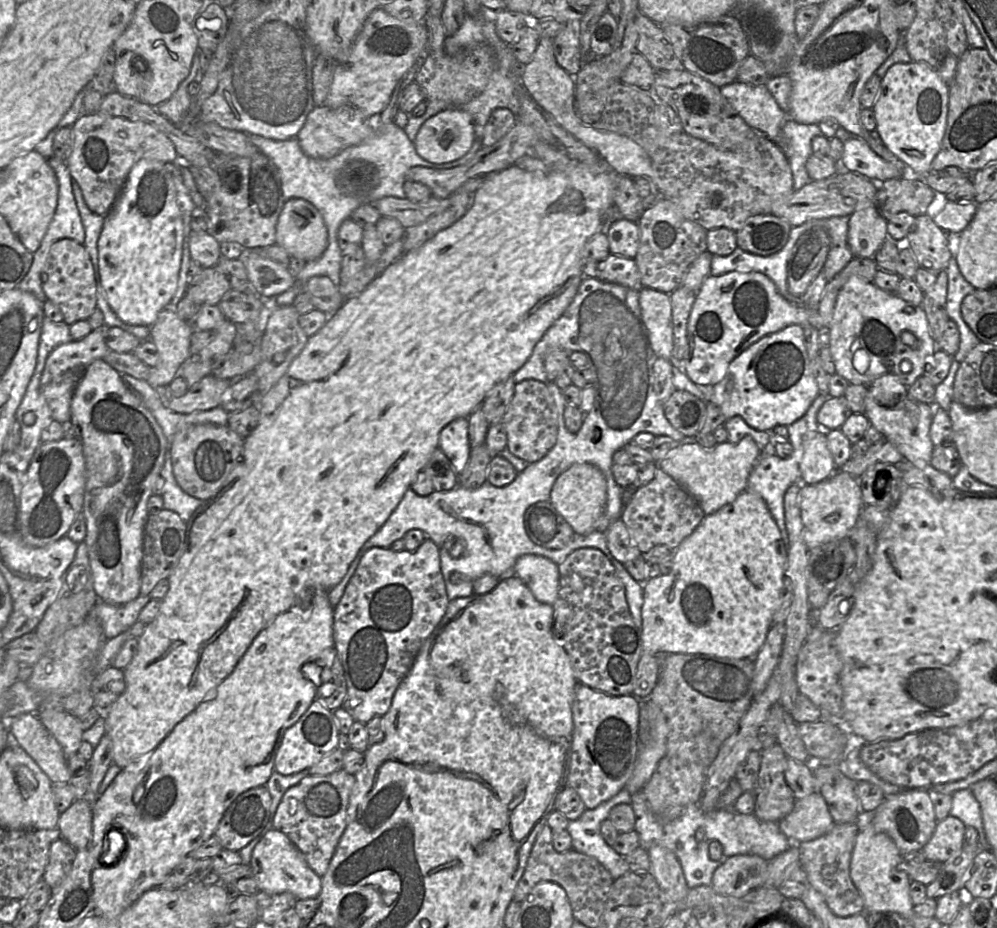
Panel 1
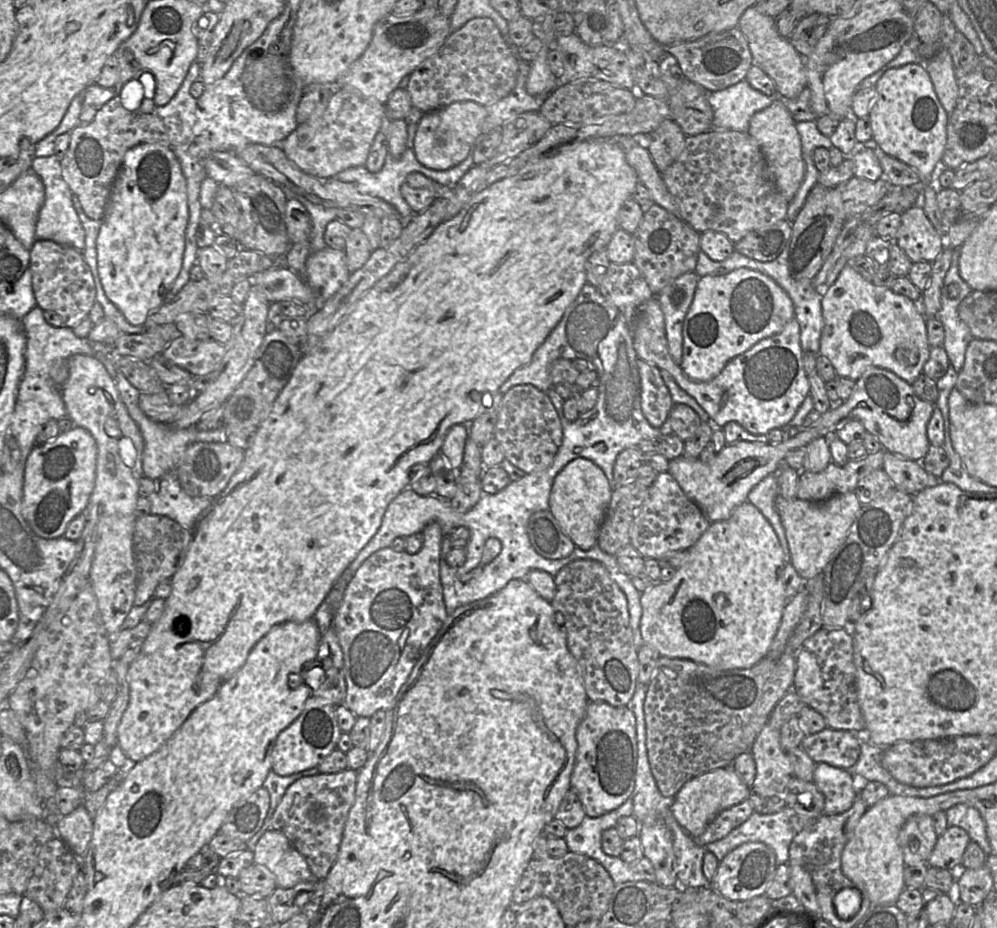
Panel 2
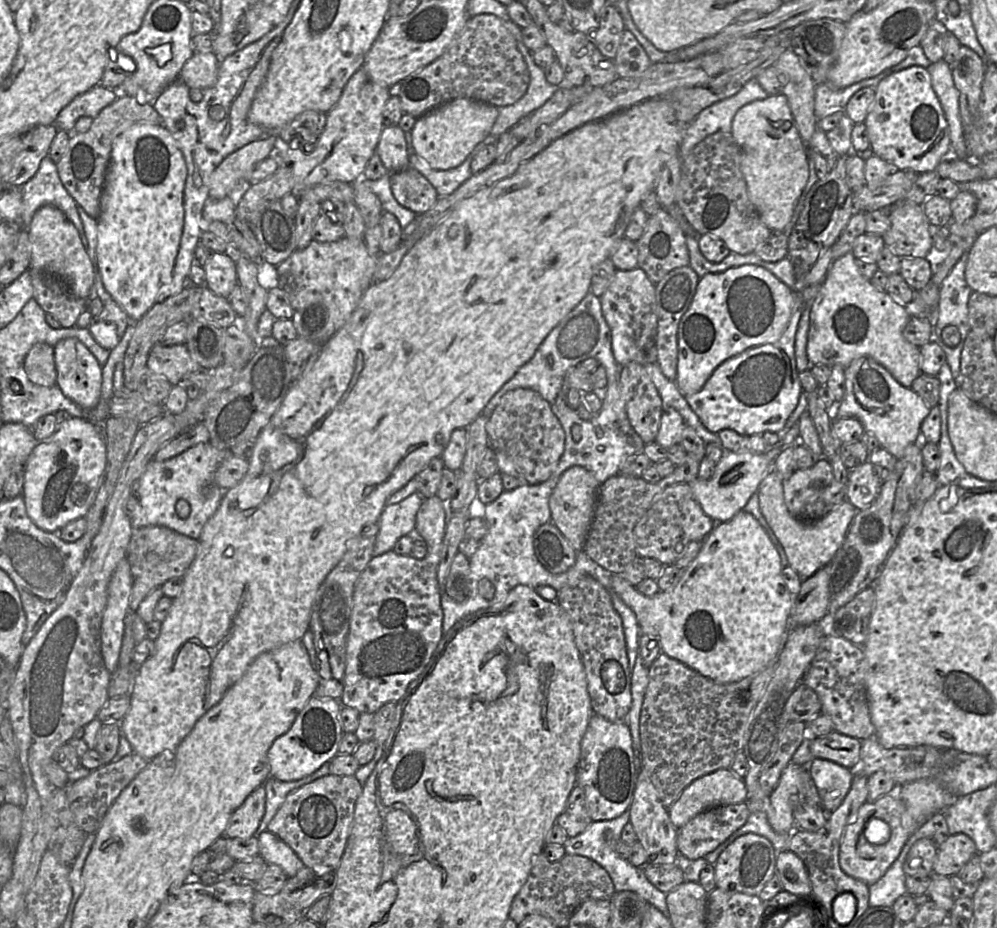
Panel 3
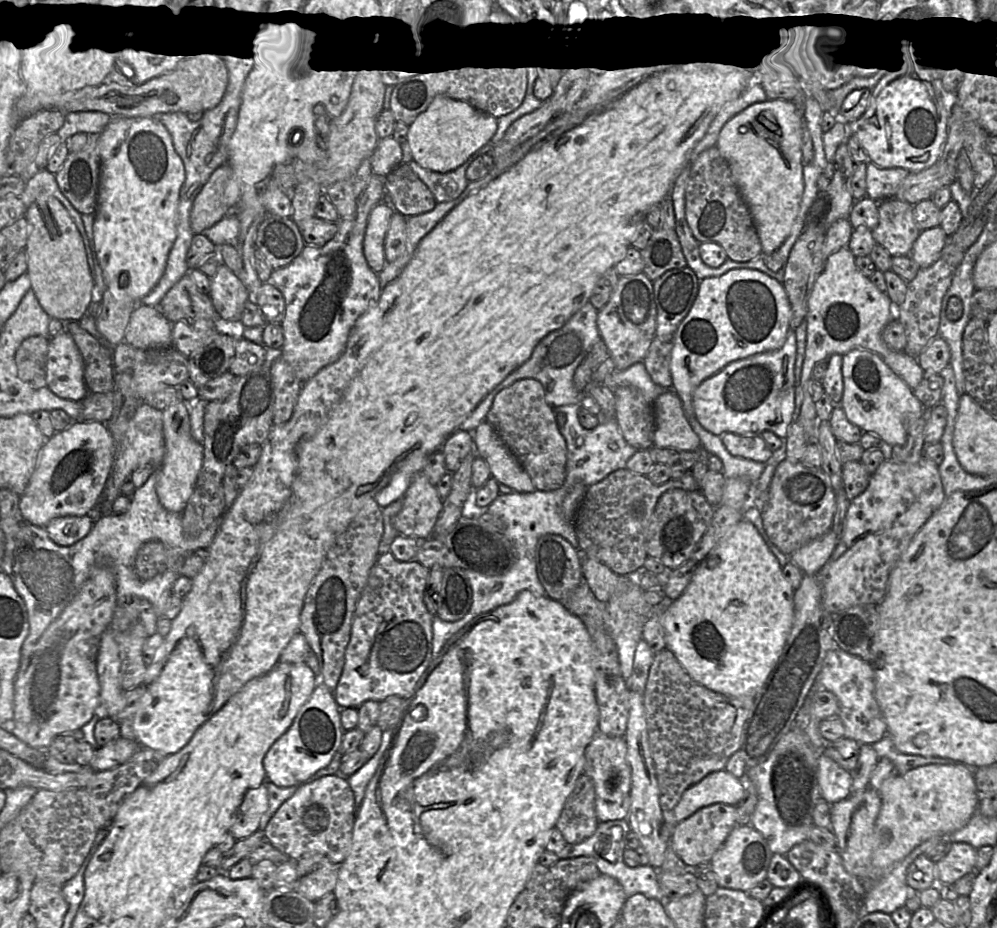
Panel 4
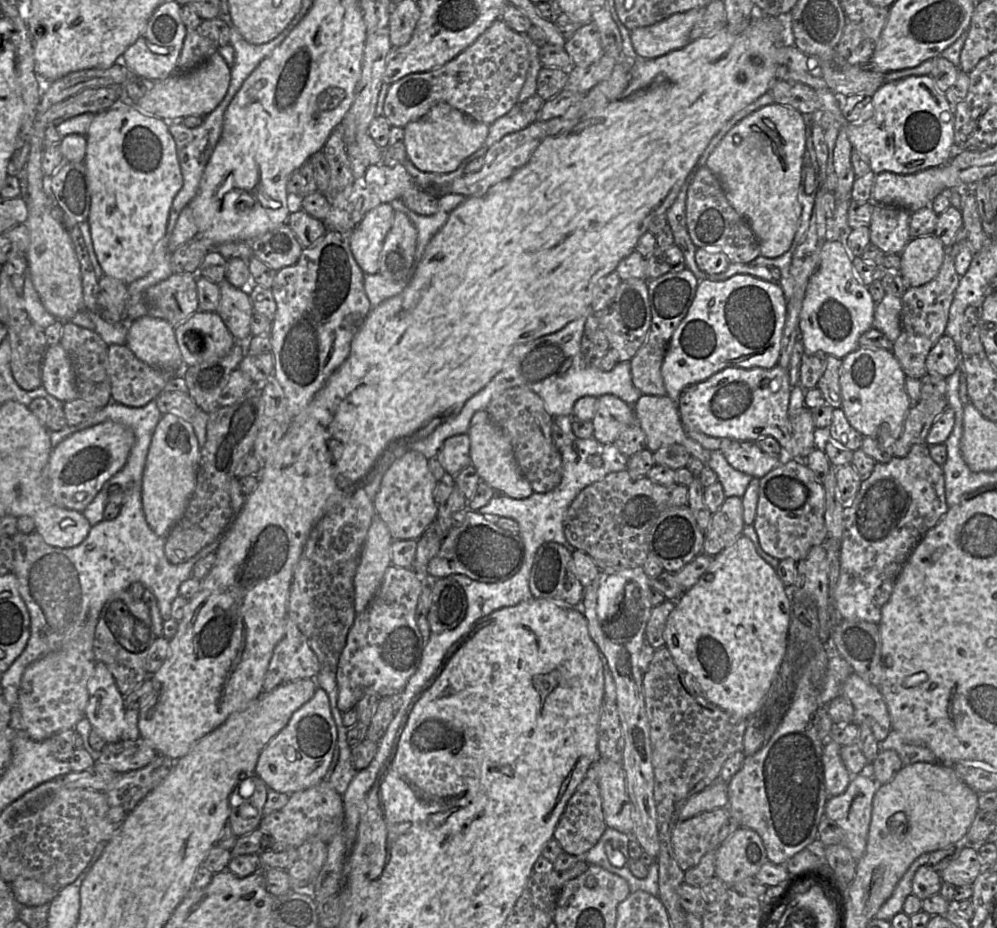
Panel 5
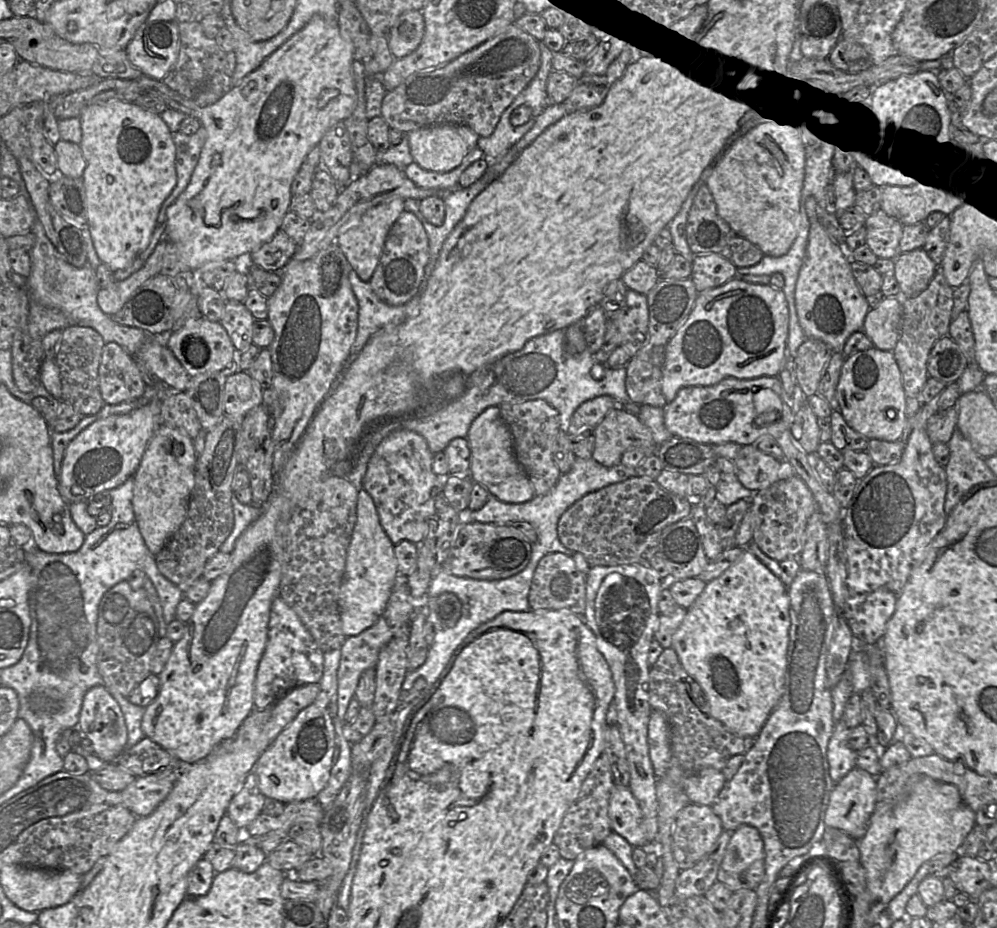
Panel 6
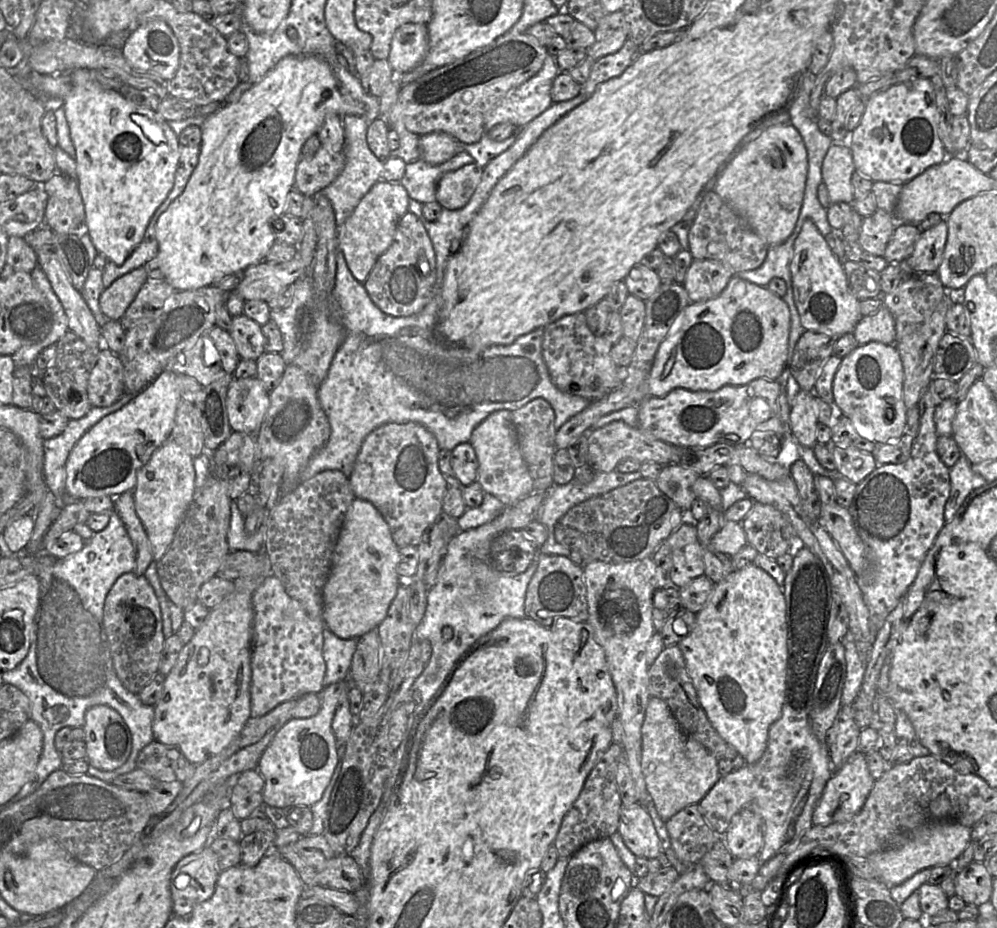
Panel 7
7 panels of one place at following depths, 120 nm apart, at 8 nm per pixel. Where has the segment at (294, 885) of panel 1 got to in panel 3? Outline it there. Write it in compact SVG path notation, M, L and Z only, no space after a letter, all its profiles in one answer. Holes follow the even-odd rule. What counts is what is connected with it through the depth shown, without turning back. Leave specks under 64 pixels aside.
M266 830L259 836L259 849L259 855L268 864L281 867L288 878L305 866L291 847L270 831Z

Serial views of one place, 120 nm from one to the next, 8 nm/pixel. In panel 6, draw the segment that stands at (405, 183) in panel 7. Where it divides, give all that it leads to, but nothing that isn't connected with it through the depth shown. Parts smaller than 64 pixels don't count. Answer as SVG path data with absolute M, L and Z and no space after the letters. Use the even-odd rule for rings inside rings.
M476 147L463 158L456 168L449 172L427 171L413 161L404 168L404 174L421 188L452 191L460 188L458 180L462 172L470 164L483 157L483 151Z

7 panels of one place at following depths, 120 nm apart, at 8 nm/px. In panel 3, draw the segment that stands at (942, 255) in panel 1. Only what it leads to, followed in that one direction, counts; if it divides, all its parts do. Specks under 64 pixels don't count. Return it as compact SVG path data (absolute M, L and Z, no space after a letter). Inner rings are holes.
M897 202L888 209L888 217L890 227L882 235L885 246L900 258L926 258L934 244L923 204Z

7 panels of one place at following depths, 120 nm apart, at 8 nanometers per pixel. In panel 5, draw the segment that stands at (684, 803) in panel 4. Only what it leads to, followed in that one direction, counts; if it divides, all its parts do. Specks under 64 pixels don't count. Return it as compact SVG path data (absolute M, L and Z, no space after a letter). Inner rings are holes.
M715 780L702 791L692 795L682 806L679 820L684 821L702 812L726 807L728 804L727 783Z

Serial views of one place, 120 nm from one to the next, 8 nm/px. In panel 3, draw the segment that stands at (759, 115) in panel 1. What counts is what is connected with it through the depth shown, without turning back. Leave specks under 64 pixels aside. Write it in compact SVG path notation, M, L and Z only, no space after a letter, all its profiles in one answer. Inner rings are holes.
M752 78L734 95L704 108L684 129L679 150L681 164L691 150L707 136L719 131L731 133L733 118L741 107L768 96L757 79Z

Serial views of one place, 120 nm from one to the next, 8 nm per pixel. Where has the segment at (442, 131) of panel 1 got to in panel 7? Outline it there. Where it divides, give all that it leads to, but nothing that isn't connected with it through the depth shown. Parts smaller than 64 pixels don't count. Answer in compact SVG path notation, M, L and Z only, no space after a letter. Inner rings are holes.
M432 132L419 136L418 148L420 158L431 165L440 165L459 152L463 144L443 132Z

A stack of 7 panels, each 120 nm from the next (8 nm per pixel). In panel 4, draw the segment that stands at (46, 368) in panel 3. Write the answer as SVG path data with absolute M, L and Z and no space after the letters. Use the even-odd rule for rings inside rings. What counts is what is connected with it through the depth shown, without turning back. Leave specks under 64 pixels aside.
M35 335L23 340L16 350L18 377L32 388L47 386L46 363L49 343L49 336Z

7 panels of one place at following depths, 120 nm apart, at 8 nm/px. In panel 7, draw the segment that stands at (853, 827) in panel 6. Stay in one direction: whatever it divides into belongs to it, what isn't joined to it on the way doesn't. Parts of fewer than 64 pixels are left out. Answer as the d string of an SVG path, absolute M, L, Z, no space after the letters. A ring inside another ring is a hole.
M856 751L828 780L814 809L812 815L813 825L829 825L835 822L845 822L853 818L864 806L874 782L875 780L868 770L865 754Z

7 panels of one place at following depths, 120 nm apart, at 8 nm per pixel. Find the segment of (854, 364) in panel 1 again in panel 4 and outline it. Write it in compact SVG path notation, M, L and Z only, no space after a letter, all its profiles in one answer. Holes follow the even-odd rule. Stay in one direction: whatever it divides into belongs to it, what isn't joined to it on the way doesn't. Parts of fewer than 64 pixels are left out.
M847 247L832 253L825 261L822 273L816 278L808 298L806 314L806 347L802 366L801 386L809 385L814 366L833 354L845 355L851 350L869 350L879 355L890 369L911 389L921 382L924 370L914 358L904 351L890 349L882 339L882 331L893 319L899 319L899 305L895 305L886 292L881 292L865 277L855 264L855 256Z

